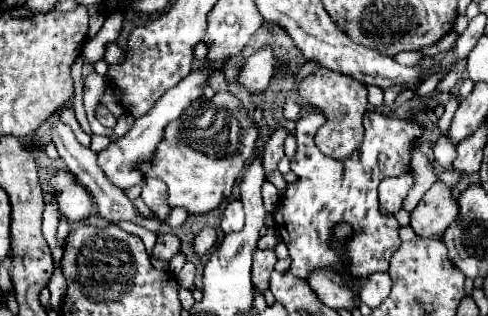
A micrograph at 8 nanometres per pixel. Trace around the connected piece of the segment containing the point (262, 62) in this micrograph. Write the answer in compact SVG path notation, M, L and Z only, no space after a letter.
M263 46L259 52L251 54L247 62L239 68L237 82L251 94L263 94L269 86L269 80L275 72L273 46Z

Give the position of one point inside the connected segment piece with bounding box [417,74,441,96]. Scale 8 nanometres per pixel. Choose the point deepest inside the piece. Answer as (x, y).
(430, 85)

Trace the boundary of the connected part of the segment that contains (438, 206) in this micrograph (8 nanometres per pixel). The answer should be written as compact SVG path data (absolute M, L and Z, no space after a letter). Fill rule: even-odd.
M435 182L421 202L411 212L411 228L417 236L435 236L443 234L447 226L457 218L459 202L451 194L451 188L443 182Z

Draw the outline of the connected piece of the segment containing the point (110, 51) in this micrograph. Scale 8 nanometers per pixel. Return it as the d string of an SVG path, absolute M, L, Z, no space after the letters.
M116 43L107 44L104 58L109 65L121 64L125 58L125 51Z

